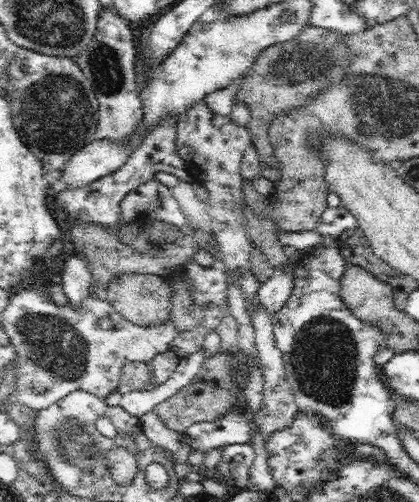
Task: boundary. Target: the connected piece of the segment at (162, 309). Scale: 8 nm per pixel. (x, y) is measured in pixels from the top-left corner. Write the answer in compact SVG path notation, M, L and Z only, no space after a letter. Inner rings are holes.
M123 273L109 281L107 297L111 305L125 318L137 325L149 327L170 321L172 287L170 281L153 274Z

